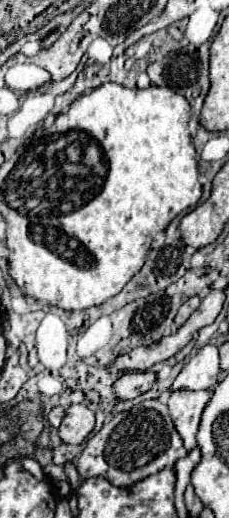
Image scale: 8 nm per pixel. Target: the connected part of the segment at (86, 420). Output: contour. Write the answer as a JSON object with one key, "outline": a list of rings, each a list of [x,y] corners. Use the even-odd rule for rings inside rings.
{"outline":[[[70,405],[60,425],[60,439],[70,445],[80,445],[94,429],[94,413],[86,405]]]}

